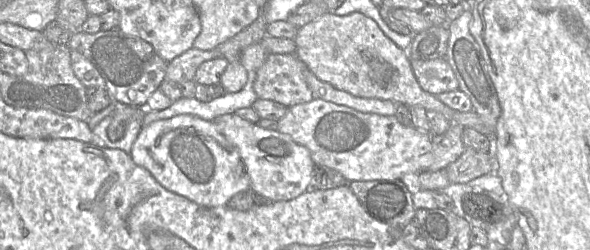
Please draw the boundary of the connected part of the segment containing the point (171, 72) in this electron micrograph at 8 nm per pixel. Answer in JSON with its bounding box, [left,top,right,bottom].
[165,47,222,83]

